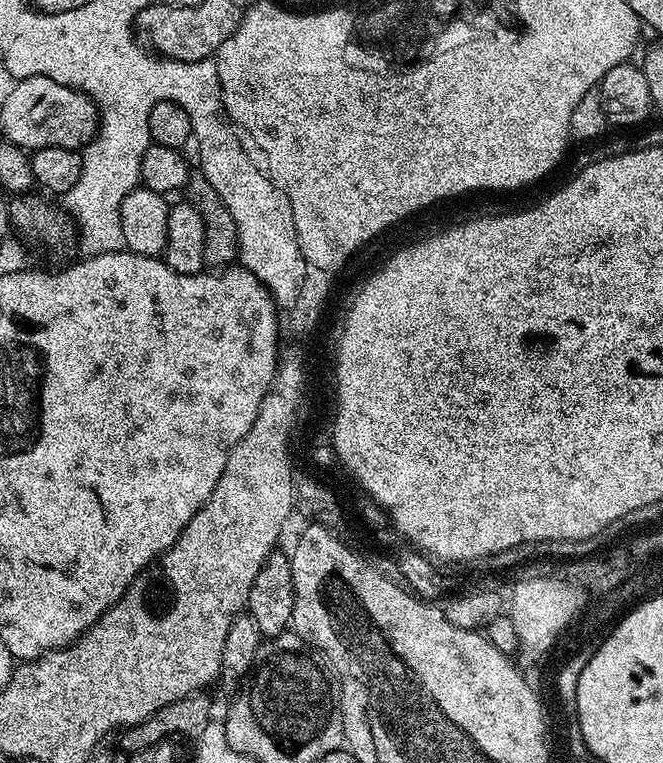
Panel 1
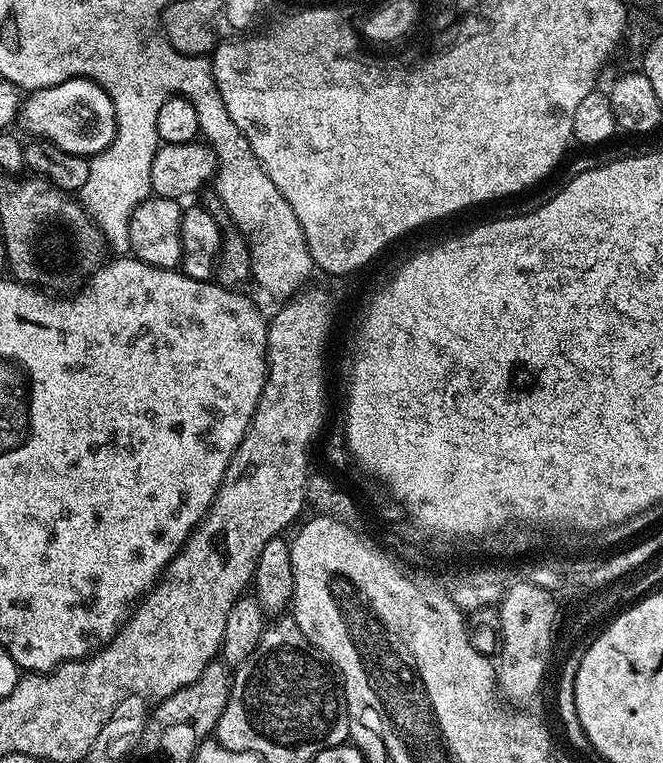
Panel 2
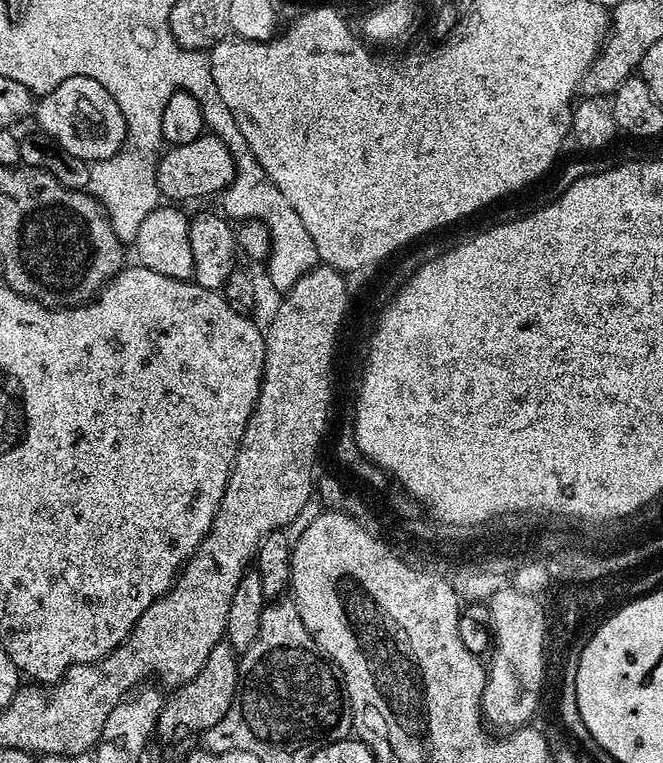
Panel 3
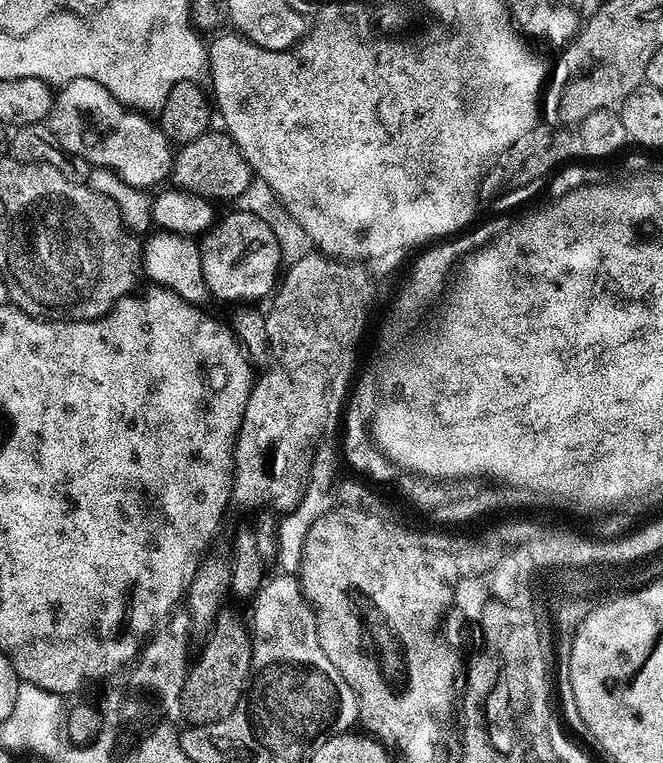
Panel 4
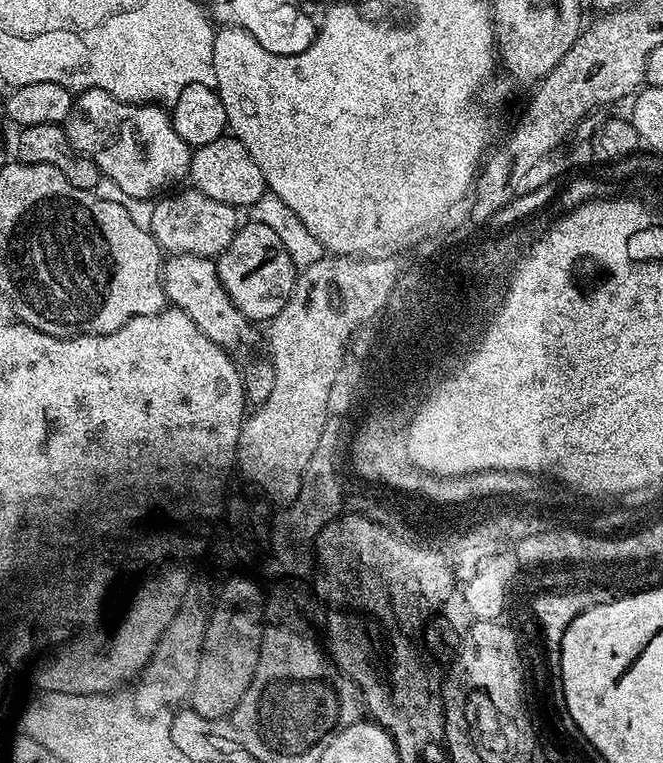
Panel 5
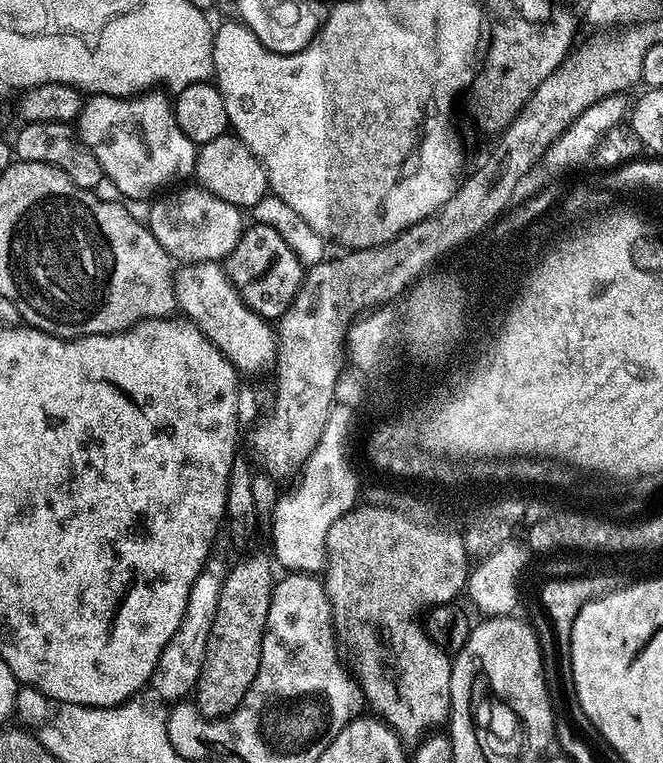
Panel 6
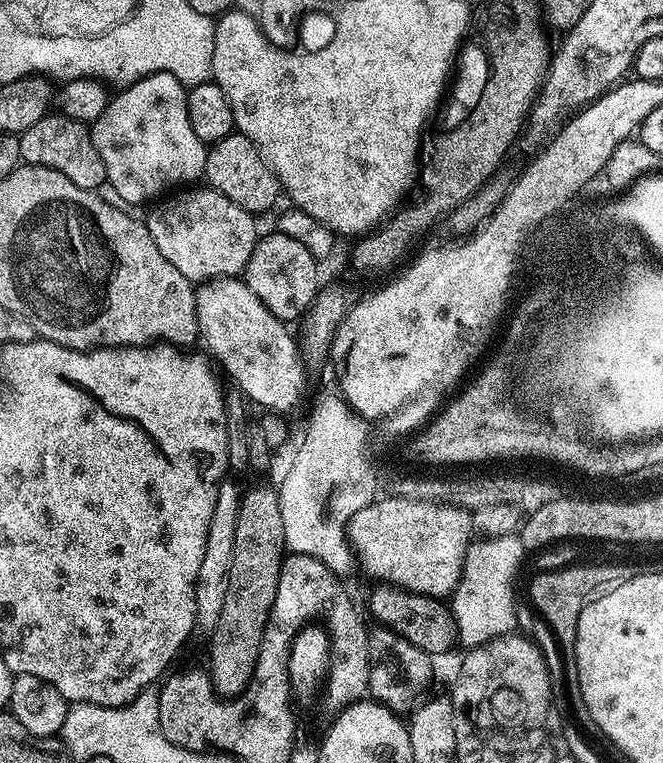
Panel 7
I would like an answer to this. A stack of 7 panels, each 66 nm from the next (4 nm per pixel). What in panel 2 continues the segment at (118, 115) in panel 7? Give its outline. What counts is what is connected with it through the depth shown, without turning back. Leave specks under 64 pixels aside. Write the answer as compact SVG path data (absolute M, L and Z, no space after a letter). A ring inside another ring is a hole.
M83 78L67 80L61 84L54 85L53 88L37 88L29 91L23 97L20 105L18 124L21 124L29 132L29 137L51 140L53 144L57 144L59 148L66 150L70 154L78 154L89 158L104 152L106 146L110 146L116 138L114 102L110 102L110 98L106 94L106 90L102 90L102 86L98 86L92 80Z

